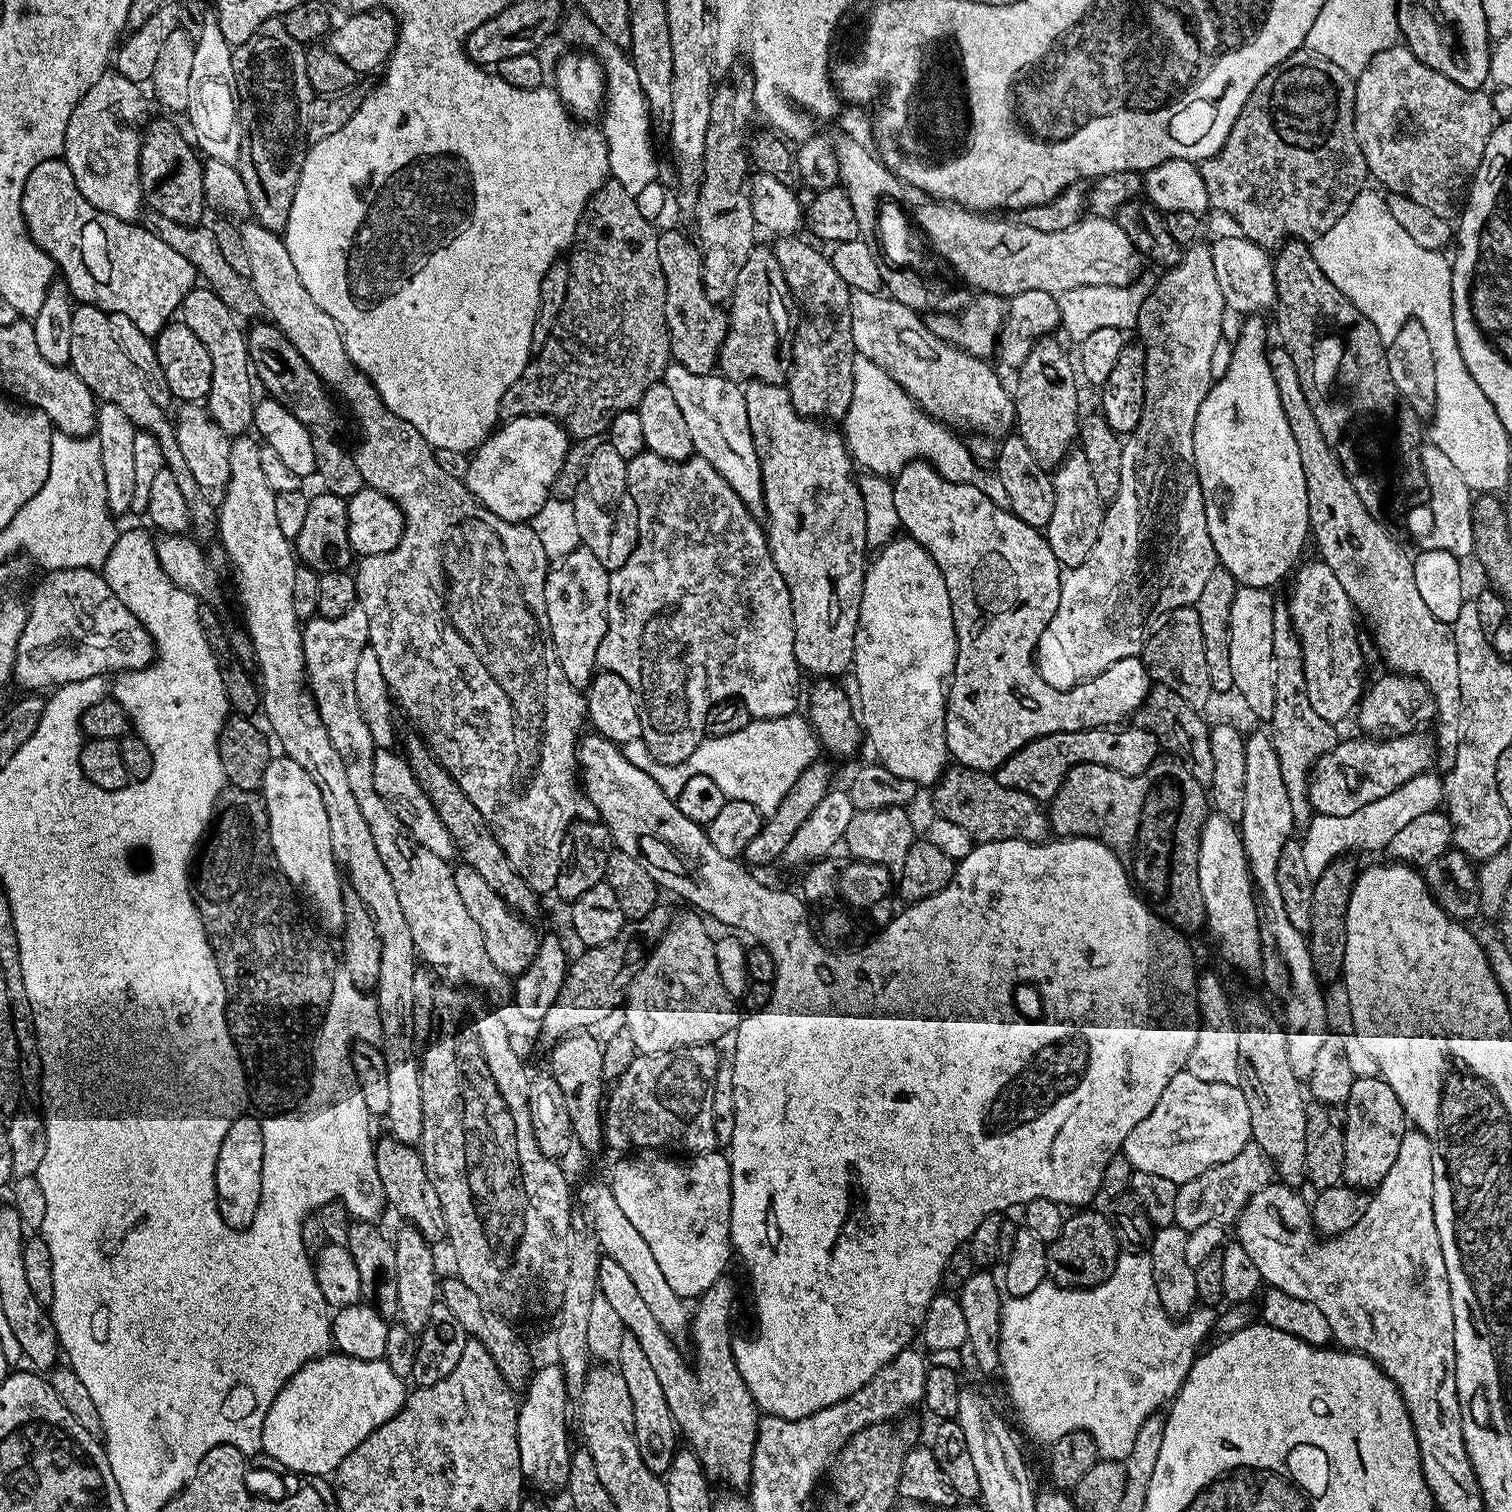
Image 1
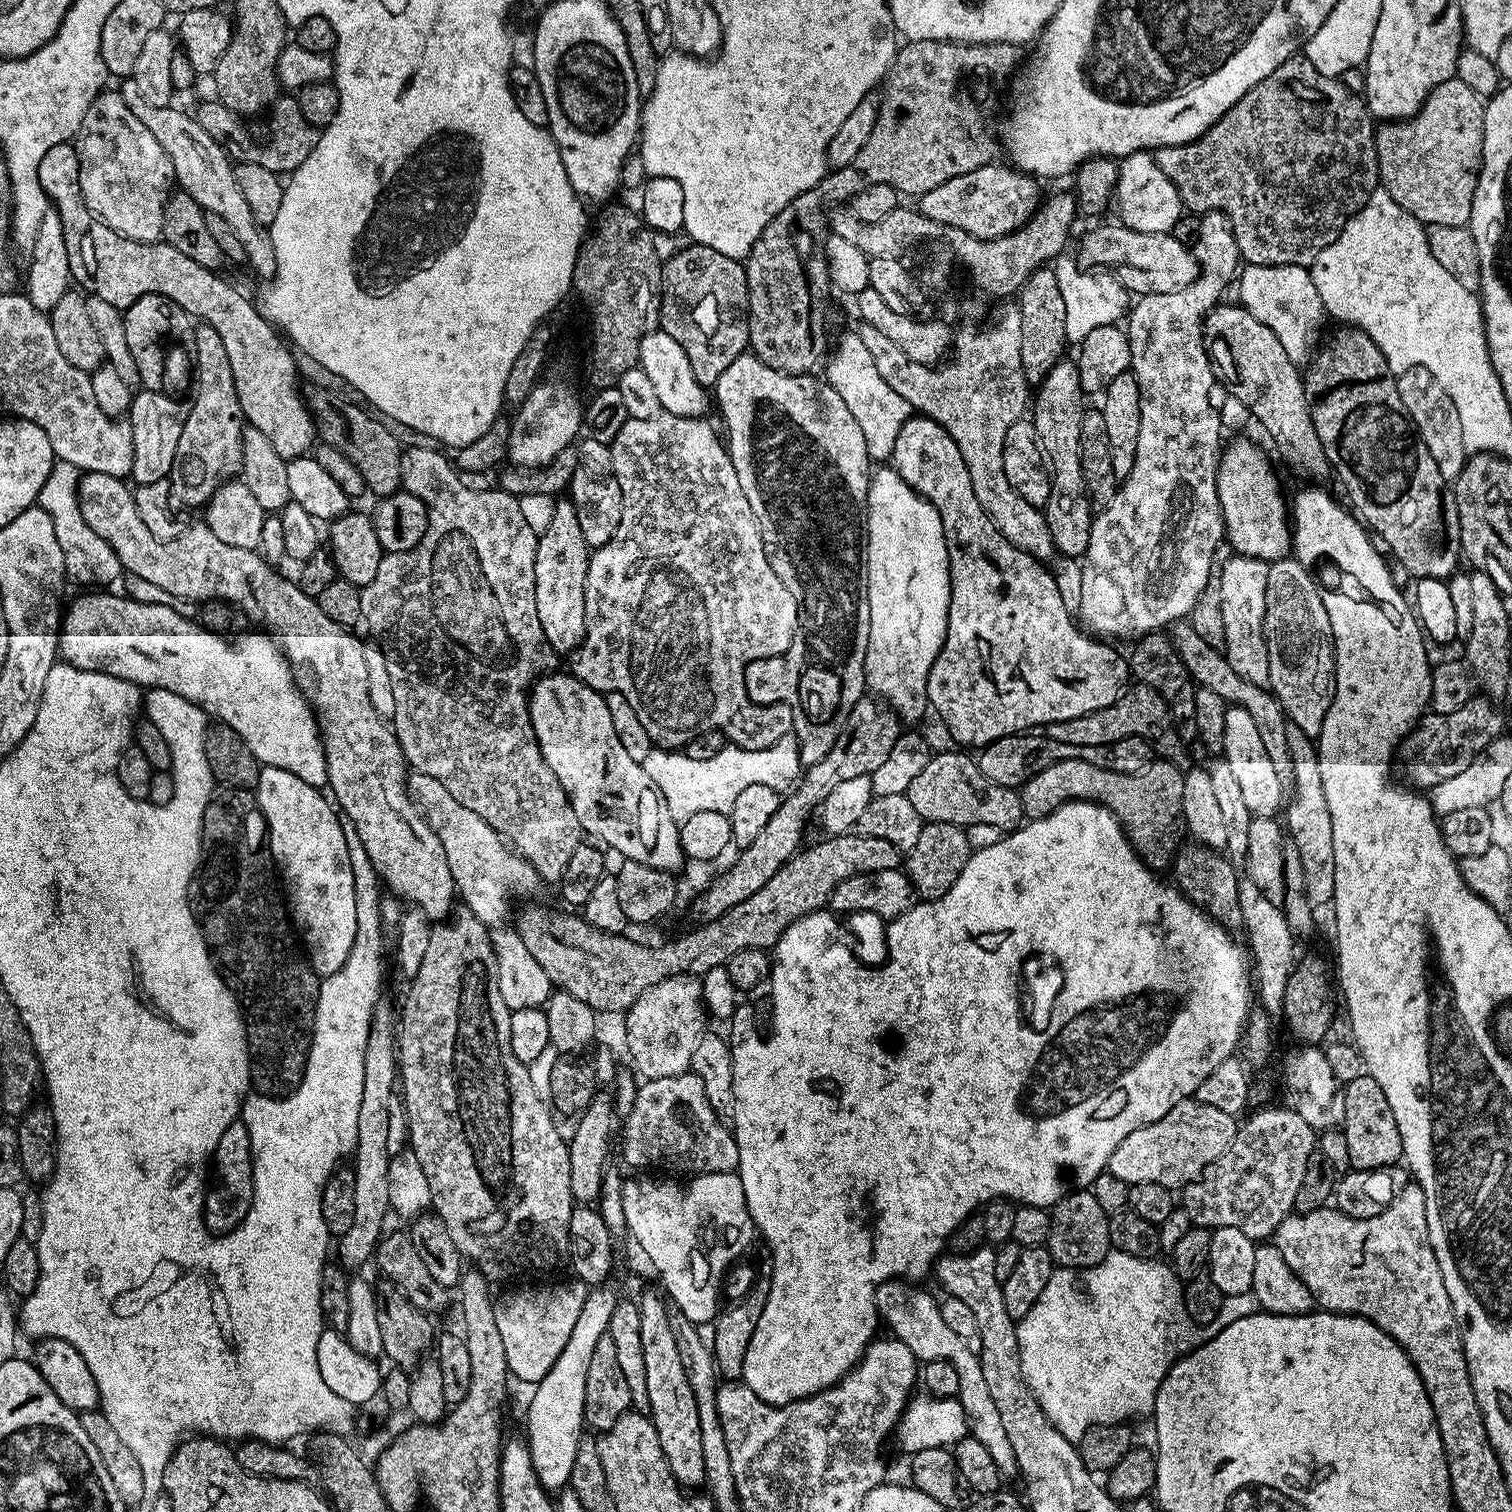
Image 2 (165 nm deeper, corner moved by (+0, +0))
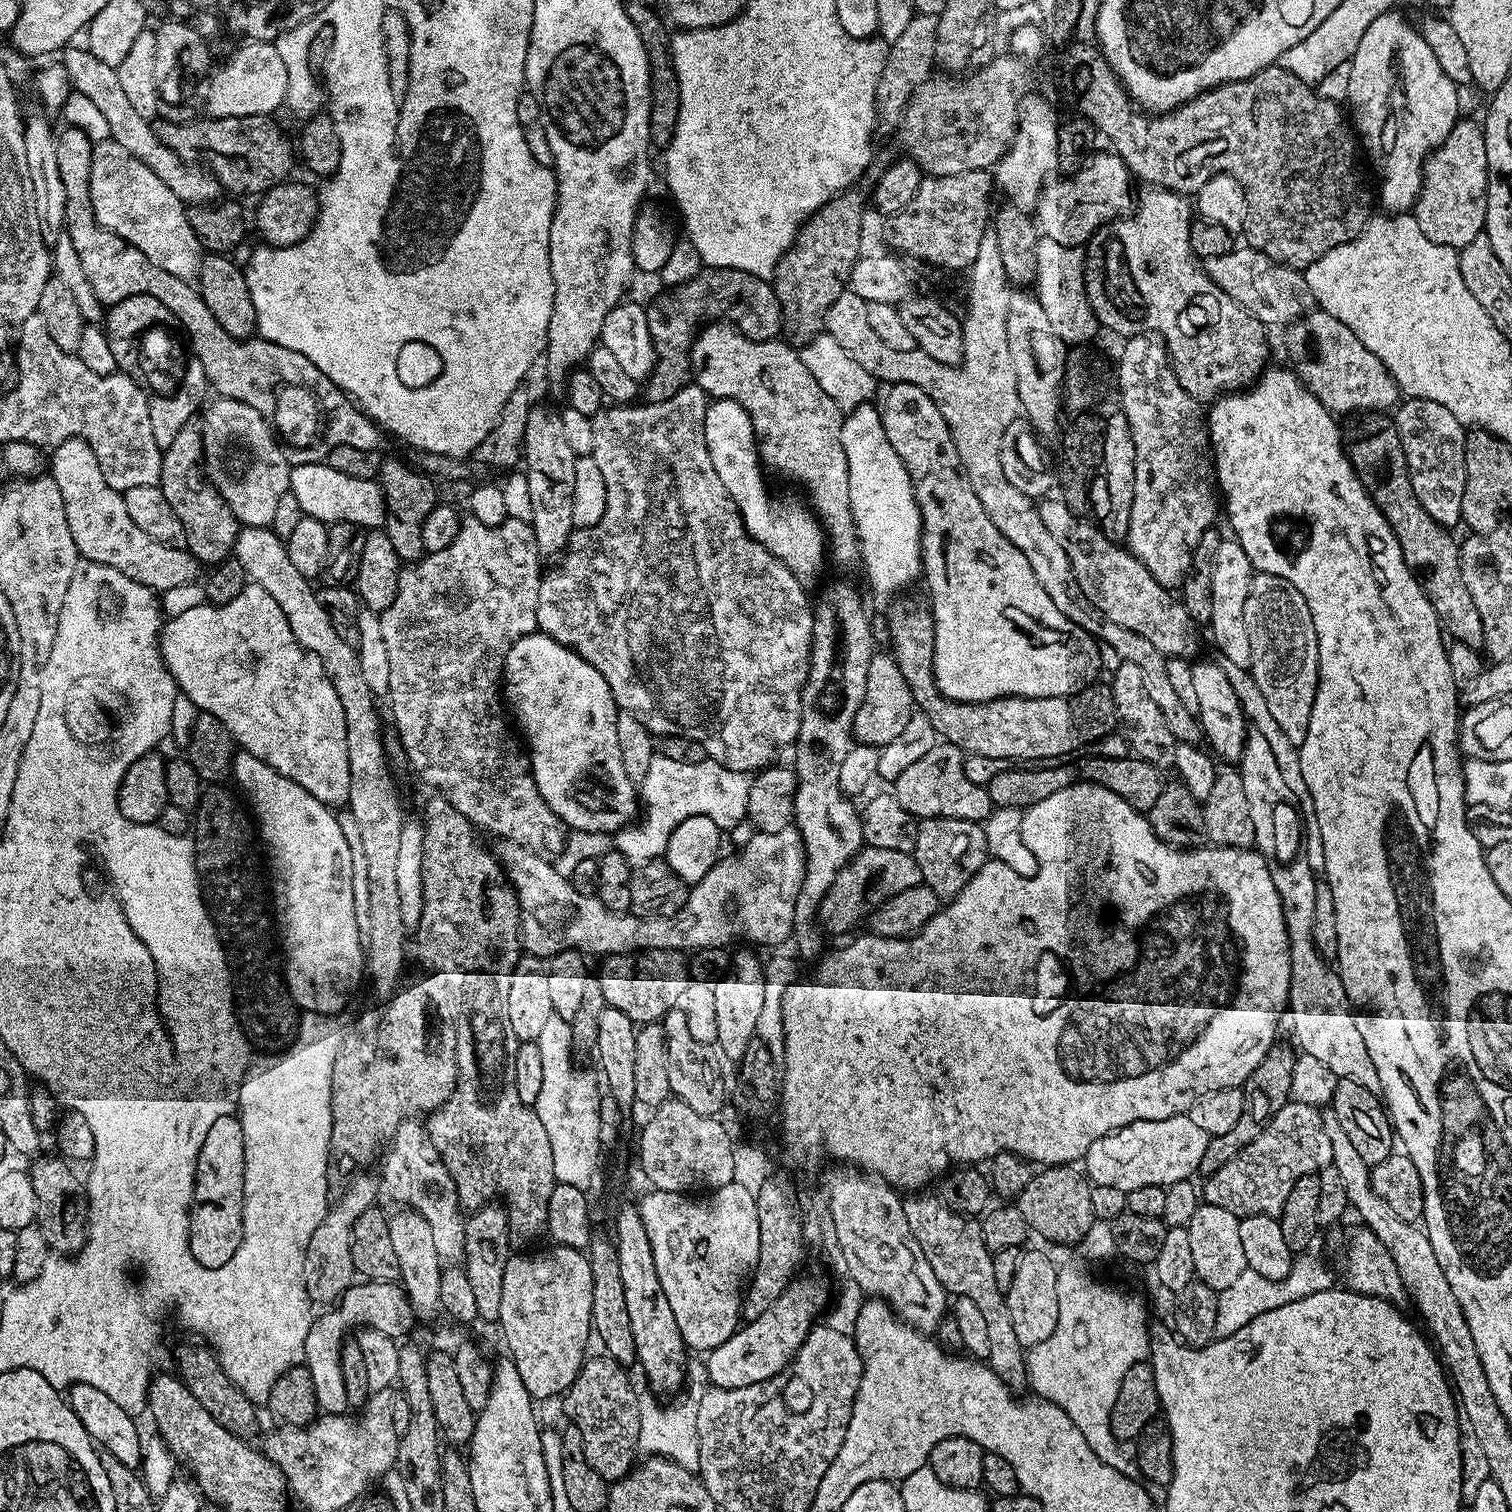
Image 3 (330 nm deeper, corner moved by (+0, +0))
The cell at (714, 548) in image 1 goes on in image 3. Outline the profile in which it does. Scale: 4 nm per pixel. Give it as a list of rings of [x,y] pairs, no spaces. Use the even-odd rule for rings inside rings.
[[[690,382],[682,390],[678,390],[678,394],[674,394],[674,398],[666,398],[666,402],[658,402],[657,404],[649,404],[647,402],[636,402],[631,406],[608,406],[596,413],[592,417],[592,425],[594,426],[594,450],[592,457],[594,462],[598,462],[598,471],[602,473],[602,478],[606,482],[606,514],[602,514],[602,518],[594,526],[589,528],[576,528],[572,533],[572,537],[568,539],[568,546],[564,549],[559,557],[557,566],[553,572],[545,571],[540,577],[540,589],[538,590],[538,610],[536,611],[536,626],[545,636],[554,638],[554,642],[558,642],[562,646],[566,646],[572,652],[577,652],[583,660],[590,662],[590,666],[594,666],[594,670],[598,670],[598,674],[602,674],[602,678],[606,678],[606,682],[610,686],[613,698],[616,699],[617,709],[634,714],[638,718],[638,722],[642,722],[657,737],[663,736],[681,736],[682,738],[693,739],[694,742],[700,742],[705,751],[707,759],[713,760],[716,764],[720,764],[723,768],[729,768],[735,772],[746,772],[755,774],[761,768],[767,768],[773,763],[772,760],[784,747],[795,745],[796,735],[800,729],[800,692],[804,689],[804,683],[808,677],[808,659],[812,657],[812,614],[813,605],[808,605],[808,596],[804,593],[801,581],[792,571],[782,563],[774,554],[767,552],[758,541],[752,539],[748,535],[748,531],[744,529],[744,523],[740,517],[740,512],[736,509],[736,503],[728,497],[726,486],[722,486],[722,478],[718,478],[718,473],[714,471],[714,462],[710,462],[710,450],[706,450],[706,410],[710,403],[710,398],[701,388],[694,382]],[[694,622],[704,624],[706,628],[706,642],[708,646],[686,646],[688,640],[684,638],[686,634],[690,634],[690,626]]]

